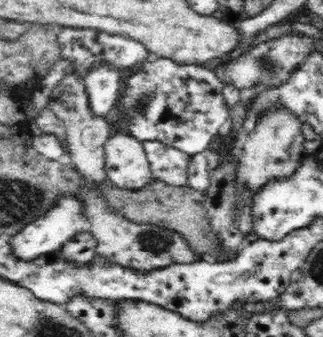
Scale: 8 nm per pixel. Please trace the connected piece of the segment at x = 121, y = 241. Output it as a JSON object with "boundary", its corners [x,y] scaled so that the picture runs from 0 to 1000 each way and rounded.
{"boundary":[[[211,211],[161,270],[152,312],[201,380],[204,478],[254,534],[248,591],[276,668],[272,688],[300,718],[300,751],[365,786],[440,804],[471,804],[545,780],[594,780],[607,769],[601,748],[551,691],[396,650],[356,626],[319,579],[319,561],[341,543],[328,516],[325,424],[350,401],[350,371],[337,347],[297,344],[285,332],[260,231],[238,214]]]}

